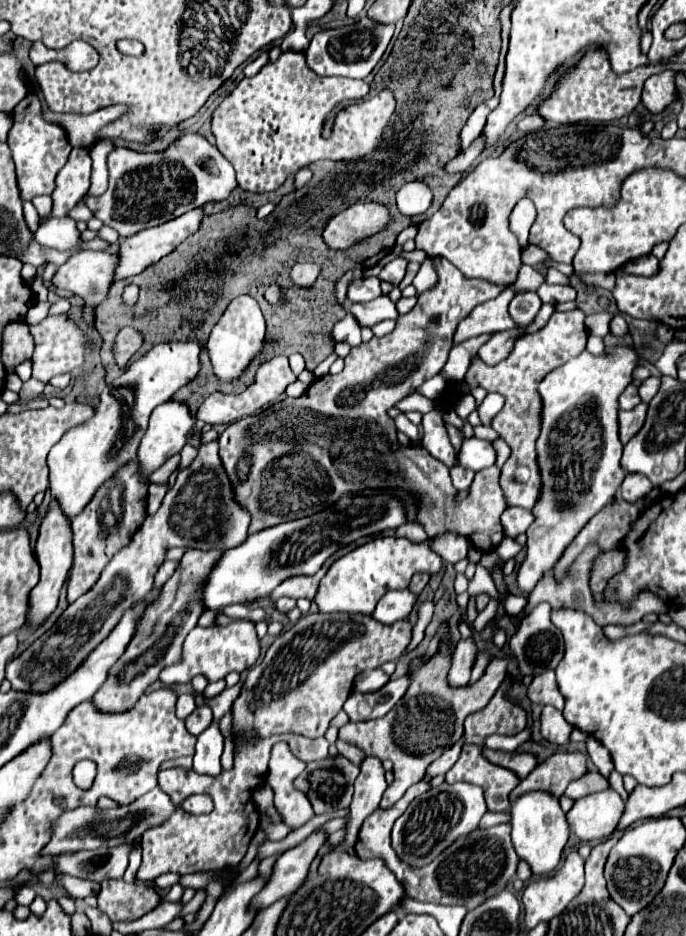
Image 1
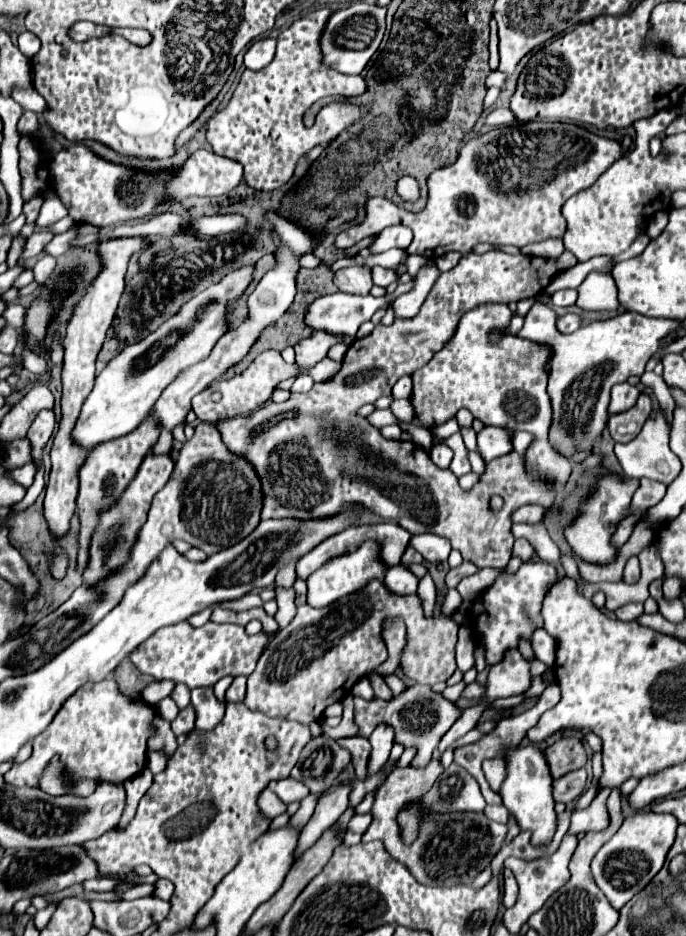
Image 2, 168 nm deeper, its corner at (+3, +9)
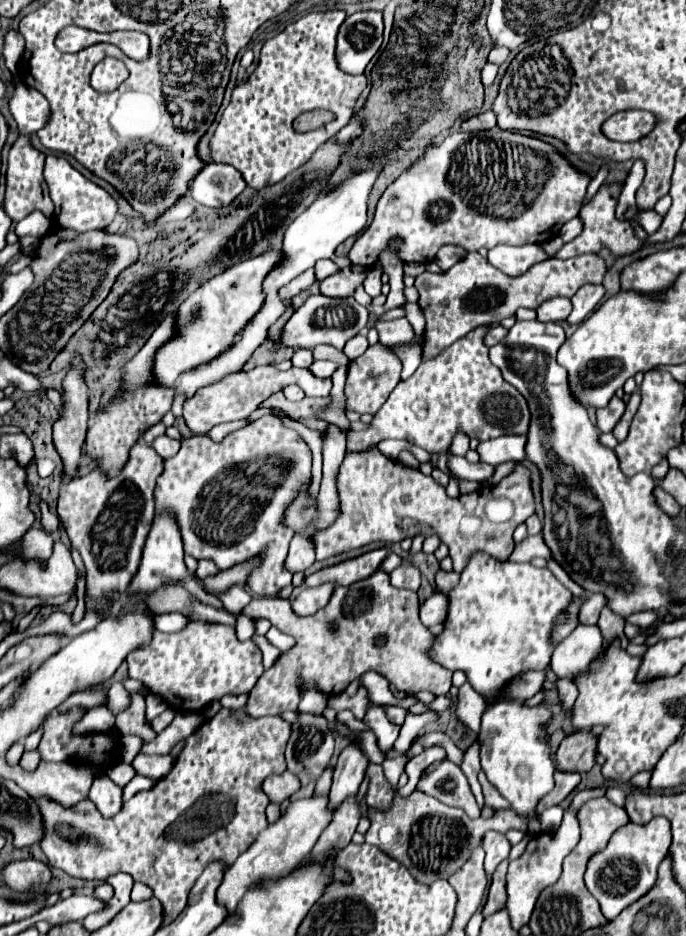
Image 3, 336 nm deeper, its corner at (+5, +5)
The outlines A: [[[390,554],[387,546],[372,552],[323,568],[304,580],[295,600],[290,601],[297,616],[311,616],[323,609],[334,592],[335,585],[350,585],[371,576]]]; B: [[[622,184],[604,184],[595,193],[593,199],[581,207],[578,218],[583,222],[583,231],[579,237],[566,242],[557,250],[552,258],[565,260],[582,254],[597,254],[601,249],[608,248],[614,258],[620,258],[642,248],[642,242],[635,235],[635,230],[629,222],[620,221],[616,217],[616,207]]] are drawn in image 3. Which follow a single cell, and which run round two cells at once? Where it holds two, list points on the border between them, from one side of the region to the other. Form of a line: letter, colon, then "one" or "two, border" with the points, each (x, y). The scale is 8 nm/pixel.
A: two, border (334, 585), (331, 582), (321, 582), (315, 586), (303, 586)
B: one

